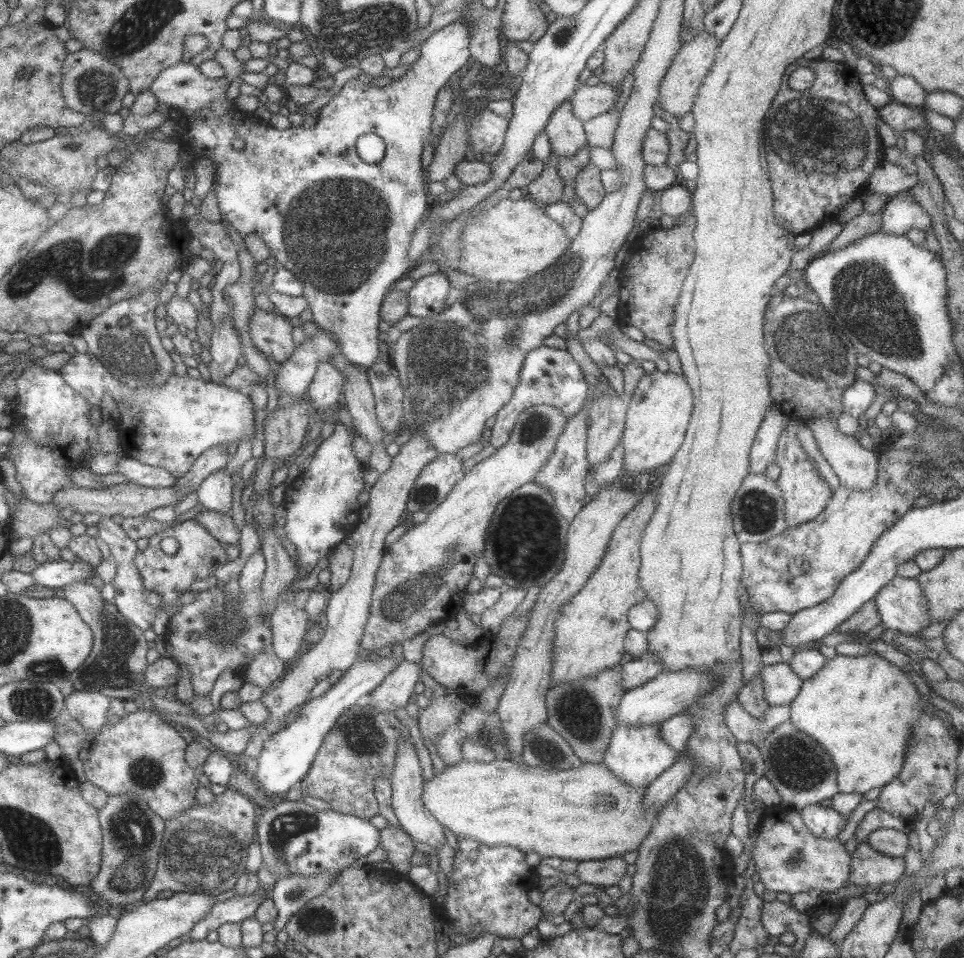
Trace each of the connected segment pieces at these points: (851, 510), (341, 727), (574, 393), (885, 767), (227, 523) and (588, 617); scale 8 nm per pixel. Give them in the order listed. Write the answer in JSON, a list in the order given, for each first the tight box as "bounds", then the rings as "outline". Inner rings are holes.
[{"bounds":[740,441,928,614],"outline":[[[876,441],[876,481],[865,490],[839,485],[833,490],[824,509],[813,520],[787,527],[779,534],[761,543],[740,544],[742,562],[741,586],[748,594],[748,604],[758,614],[784,612],[793,614],[801,609],[815,606],[829,598],[838,584],[869,555],[873,543],[890,526],[893,526],[913,506],[913,500],[922,494],[912,481],[912,468],[928,462],[928,456],[912,447],[895,448],[892,441]]]},{"bounds":[301,705,409,820],"outline":[[[368,705],[350,706],[338,716],[336,723],[323,738],[306,778],[301,780],[303,796],[319,798],[329,804],[331,811],[340,814],[349,814],[367,820],[377,815],[378,802],[374,799],[373,782],[375,778],[381,778],[381,776],[390,780],[393,764],[395,764],[395,754],[397,754],[397,739],[409,738],[409,735],[405,734],[407,734],[406,725],[399,722],[393,713],[377,712]]]},{"bounds":[487,346,588,448],"outline":[[[539,346],[525,355],[525,360],[519,371],[519,378],[511,398],[497,413],[493,426],[489,428],[490,436],[487,445],[497,448],[509,436],[518,415],[529,406],[553,406],[561,410],[566,422],[571,420],[585,406],[588,384],[583,378],[580,366],[566,350],[555,350],[547,346]]]},{"bounds":[788,655,922,794],"outline":[[[835,655],[801,683],[796,697],[788,704],[790,720],[797,730],[808,734],[811,741],[831,758],[837,777],[837,792],[861,794],[886,786],[901,771],[907,741],[917,719],[922,715],[922,700],[907,670],[892,665],[879,655]]]},{"bounds":[195,509,240,544],"outline":[[[202,509],[195,519],[205,530],[223,544],[239,544],[240,529],[231,521],[229,513],[220,513],[213,510]]]},{"bounds":[552,491,656,687],"outline":[[[656,491],[643,495],[637,504],[618,522],[598,567],[585,584],[568,600],[554,618],[552,648],[552,687],[559,682],[577,680],[620,664],[625,658],[624,638],[630,629],[627,611],[646,598],[639,582],[641,534],[656,505]]]}]

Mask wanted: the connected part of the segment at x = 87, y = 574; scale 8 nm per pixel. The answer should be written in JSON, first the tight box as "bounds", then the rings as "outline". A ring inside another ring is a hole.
{"bounds":[30,559,97,589],"outline":[[[79,559],[73,562],[57,560],[38,563],[30,573],[35,583],[54,589],[63,588],[78,580],[96,581],[97,579],[95,568]]]}

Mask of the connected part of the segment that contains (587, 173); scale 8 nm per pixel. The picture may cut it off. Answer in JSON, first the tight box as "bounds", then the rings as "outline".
{"bounds":[574,163,606,208],"outline":[[[587,163],[574,178],[574,194],[587,208],[595,208],[606,195],[600,181],[600,168]]]}

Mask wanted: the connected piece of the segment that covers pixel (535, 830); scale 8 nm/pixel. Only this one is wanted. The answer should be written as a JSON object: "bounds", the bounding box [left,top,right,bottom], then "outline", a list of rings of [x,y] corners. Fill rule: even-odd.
{"bounds":[422,760,657,861],"outline":[[[461,760],[457,764],[446,766],[444,770],[433,775],[430,780],[424,782],[422,788],[422,801],[425,809],[441,824],[441,826],[447,828],[453,832],[455,836],[469,837],[477,842],[482,842],[487,846],[503,845],[513,846],[517,850],[520,850],[524,854],[526,852],[536,852],[542,858],[547,856],[557,856],[565,861],[596,861],[601,859],[607,859],[611,857],[619,857],[626,852],[633,852],[637,850],[641,841],[649,834],[649,831],[654,828],[654,824],[657,823],[657,814],[655,810],[643,810],[641,808],[641,802],[643,802],[643,795],[645,795],[645,788],[631,788],[631,786],[625,786],[621,784],[605,768],[605,765],[601,763],[591,764],[589,762],[583,762],[579,768],[569,768],[569,770],[559,771],[557,770],[543,770],[534,766],[529,766],[520,761],[506,760],[503,761],[493,760],[492,762],[474,762]]]}

